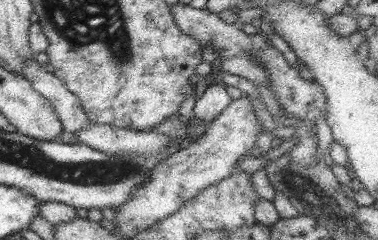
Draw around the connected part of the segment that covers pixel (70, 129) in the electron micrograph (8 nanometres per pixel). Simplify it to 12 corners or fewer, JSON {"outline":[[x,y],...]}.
{"outline":[[33,58],[21,76],[49,101],[65,132],[61,142],[77,142],[89,124],[77,96]]}

